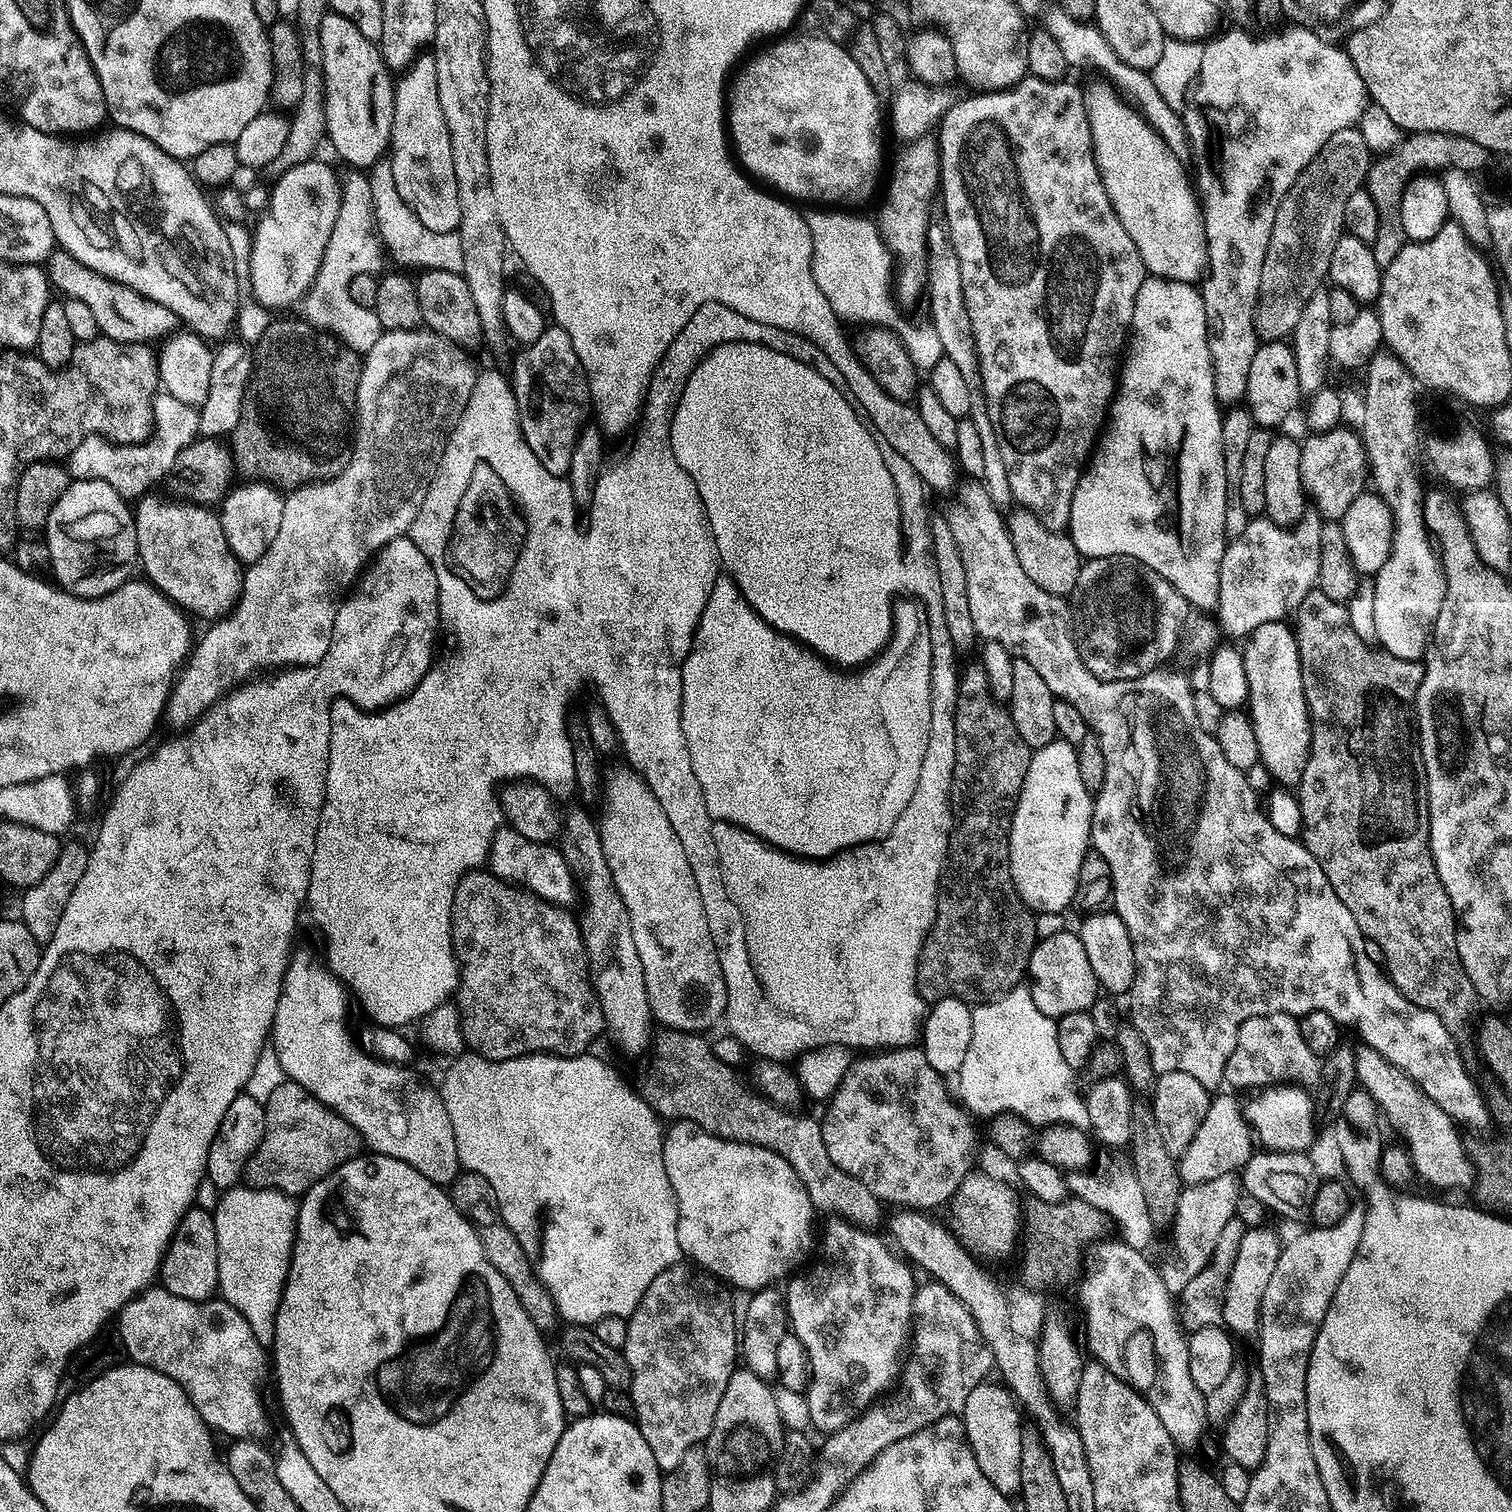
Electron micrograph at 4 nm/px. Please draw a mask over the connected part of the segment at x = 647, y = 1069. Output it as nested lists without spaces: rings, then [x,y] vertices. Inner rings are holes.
[[[664,1028],[655,1033],[643,1057],[644,1069],[640,1072],[638,1091],[642,1099],[656,1111],[656,1115],[668,1122],[689,1120],[710,1134],[722,1137],[723,1140],[740,1140],[743,1144],[757,1144],[774,1150],[779,1156],[787,1158],[790,1166],[794,1166],[798,1178],[806,1186],[806,1194],[810,1194],[813,1209],[820,1211],[821,1208],[822,1211],[828,1212],[827,1214],[841,1214],[861,1226],[876,1226],[872,1224],[880,1220],[881,1201],[877,1200],[874,1194],[870,1194],[870,1190],[866,1190],[866,1186],[862,1186],[858,1178],[854,1178],[833,1162],[822,1138],[820,1120],[812,1116],[799,1116],[798,1113],[792,1112],[796,1110],[789,1110],[777,1104],[763,1091],[743,1084],[736,1073],[739,1071],[715,1056],[712,1044],[704,1041],[704,1038],[699,1032],[683,1032],[678,1028]]]

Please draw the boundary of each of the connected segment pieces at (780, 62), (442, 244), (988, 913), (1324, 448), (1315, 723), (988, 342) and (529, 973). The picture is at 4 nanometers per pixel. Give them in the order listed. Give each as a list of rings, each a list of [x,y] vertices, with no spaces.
[[[797,34],[793,40],[783,40],[776,42],[781,42],[781,44],[766,49],[761,56],[754,57],[748,65],[745,63],[739,69],[740,77],[737,80],[735,77],[731,81],[730,91],[726,96],[726,127],[730,133],[730,144],[734,149],[735,159],[742,165],[743,171],[751,174],[757,181],[763,182],[765,185],[773,184],[773,186],[768,186],[775,189],[781,197],[791,198],[796,202],[813,200],[816,203],[813,205],[816,206],[848,206],[844,204],[860,204],[863,200],[870,199],[876,183],[880,180],[880,167],[884,164],[884,132],[880,129],[881,100],[877,98],[870,82],[862,74],[860,65],[857,64],[851,51],[843,43],[835,44],[834,41],[826,41],[824,38],[803,34]]]
[[[381,158],[372,165],[370,175],[370,194],[374,194],[374,214],[376,215],[376,230],[389,257],[402,260],[403,267],[427,270],[429,268],[449,268],[452,272],[460,272],[463,266],[462,242],[459,231],[435,232],[426,230],[416,215],[402,202],[402,194],[398,194],[398,186],[394,186],[394,170],[387,159]]]
[[[965,688],[961,695],[954,714],[955,792],[959,824],[940,877],[940,889],[936,892],[936,917],[922,942],[916,963],[916,989],[928,1002],[948,996],[967,1002],[983,1002],[1009,992],[1025,979],[1032,950],[1038,943],[1036,918],[1033,909],[1018,894],[1008,853],[1012,812],[1020,797],[1033,749],[1022,742],[1011,713],[1001,707],[1003,705],[988,688]]]
[[[1337,426],[1325,432],[1312,432],[1309,437],[1300,445],[1305,489],[1325,521],[1343,521],[1346,510],[1350,510],[1354,498],[1365,492],[1370,480],[1368,455],[1361,433]]]
[[[1313,590],[1310,594],[1306,594],[1306,598],[1302,598],[1302,602],[1294,610],[1294,617],[1296,616],[1294,631],[1302,666],[1302,690],[1306,694],[1308,717],[1312,723],[1312,741],[1308,751],[1308,761],[1302,770],[1302,778],[1298,785],[1298,799],[1304,822],[1302,842],[1308,847],[1310,854],[1314,854],[1318,866],[1322,866],[1330,886],[1334,886],[1334,894],[1338,894],[1338,898],[1342,898],[1342,902],[1346,905],[1346,910],[1350,910],[1350,914],[1354,914],[1354,922],[1358,922],[1365,937],[1374,939],[1380,944],[1383,959],[1388,960],[1386,970],[1390,975],[1392,985],[1410,1002],[1414,1002],[1414,1006],[1438,1014],[1438,1018],[1443,1024],[1457,1026],[1456,1024],[1467,1022],[1472,1007],[1478,1004],[1478,997],[1458,958],[1456,915],[1452,909],[1450,898],[1436,873],[1436,867],[1432,861],[1432,851],[1428,849],[1428,795],[1424,785],[1424,763],[1420,761],[1420,750],[1414,739],[1414,705],[1416,691],[1424,677],[1424,665],[1420,660],[1403,660],[1397,656],[1391,656],[1389,652],[1377,650],[1375,647],[1372,649],[1348,625],[1348,612],[1344,608],[1347,607],[1341,601],[1331,600],[1319,590]]]
[[[1031,74],[1025,75],[1024,79],[1013,84],[1011,88],[1003,90],[984,90],[979,93],[981,96],[968,96],[957,99],[950,110],[940,120],[938,133],[938,147],[940,149],[940,182],[939,193],[944,196],[944,215],[943,219],[949,232],[949,238],[952,240],[954,252],[958,256],[958,262],[961,264],[962,294],[965,296],[966,310],[969,311],[970,324],[973,326],[973,336],[976,339],[976,350],[980,358],[980,368],[982,383],[985,388],[986,406],[989,408],[990,422],[993,424],[993,432],[997,438],[998,449],[1001,450],[1002,462],[1008,471],[1009,488],[1012,491],[1012,499],[1021,507],[1028,508],[1041,522],[1055,532],[1064,532],[1068,527],[1070,518],[1070,502],[1076,489],[1076,483],[1080,480],[1080,473],[1089,459],[1090,453],[1104,427],[1104,421],[1108,414],[1108,406],[1112,402],[1112,397],[1116,395],[1116,386],[1118,383],[1118,361],[1122,356],[1122,349],[1126,344],[1126,337],[1129,335],[1132,327],[1132,315],[1134,314],[1134,298],[1138,298],[1138,286],[1142,286],[1146,269],[1142,262],[1142,254],[1138,254],[1138,246],[1134,246],[1134,238],[1126,234],[1126,226],[1118,218],[1114,206],[1106,192],[1106,186],[1102,180],[1102,174],[1098,170],[1098,162],[1094,154],[1092,145],[1092,135],[1090,134],[1090,122],[1088,121],[1088,105],[1086,103],[1086,92],[1082,87],[1071,84],[1068,78],[1059,78],[1056,80],[1043,80],[1038,76]]]
[[[473,870],[461,876],[452,903],[452,946],[462,965],[458,1005],[463,1016],[463,1034],[475,1055],[488,1060],[529,1054],[578,1056],[587,1053],[600,1031],[605,1031],[604,1007],[593,983],[584,934],[578,920],[568,912],[571,911],[567,907],[551,904],[499,880],[491,871]]]

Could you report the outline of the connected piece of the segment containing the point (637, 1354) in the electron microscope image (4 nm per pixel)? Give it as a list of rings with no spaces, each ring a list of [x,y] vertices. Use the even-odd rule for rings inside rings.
[[[677,1262],[654,1278],[654,1281],[647,1287],[642,1302],[628,1318],[627,1338],[622,1351],[631,1368],[632,1380],[628,1391],[631,1394],[631,1400],[634,1402],[634,1422],[639,1426],[640,1433],[650,1446],[651,1453],[654,1454],[655,1462],[658,1464],[661,1473],[672,1472],[673,1468],[678,1466],[682,1458],[685,1457],[688,1449],[707,1441],[710,1430],[713,1428],[714,1416],[718,1412],[718,1405],[722,1400],[722,1394],[725,1393],[726,1384],[735,1372],[740,1350],[740,1338],[738,1335],[738,1316],[737,1313],[736,1316],[734,1314],[731,1294],[733,1295],[729,1287],[712,1273],[684,1262]]]

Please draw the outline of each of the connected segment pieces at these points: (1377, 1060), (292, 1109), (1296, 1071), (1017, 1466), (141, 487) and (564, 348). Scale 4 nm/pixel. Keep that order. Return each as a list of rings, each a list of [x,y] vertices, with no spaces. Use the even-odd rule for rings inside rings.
[[[1362,1044],[1356,1048],[1356,1078],[1359,1085],[1370,1093],[1377,1107],[1388,1108],[1392,1114],[1390,1126],[1408,1126],[1404,1132],[1410,1136],[1405,1143],[1413,1160],[1415,1173],[1432,1186],[1452,1190],[1466,1190],[1475,1180],[1475,1171],[1468,1156],[1464,1154],[1462,1136],[1455,1124],[1436,1103],[1420,1104],[1416,1094],[1419,1087],[1400,1068],[1384,1060],[1372,1047]],[[1426,1116],[1426,1122],[1422,1122]]]
[[[290,1079],[282,1081],[278,1090],[274,1090],[274,1094],[263,1106],[266,1126],[262,1142],[248,1163],[246,1180],[249,1185],[272,1188],[296,1198],[347,1160],[361,1155],[360,1131],[300,1084],[295,1084]]]
[[[1286,1012],[1246,1018],[1234,1042],[1234,1054],[1230,1054],[1226,1062],[1224,1084],[1254,1090],[1283,1080],[1301,1082],[1306,1086],[1315,1085],[1318,1080],[1318,1053],[1302,1036],[1299,1019]]]
[[[985,1382],[970,1390],[962,1419],[968,1441],[974,1450],[974,1458],[978,1458],[978,1466],[982,1466],[982,1474],[994,1482],[1003,1496],[1011,1497],[1019,1493],[1022,1482],[1022,1434],[1025,1425],[1020,1424],[1022,1412],[1016,1397],[1003,1383],[995,1383]]]
[[[160,390],[152,399],[152,422],[154,427],[151,437],[139,444],[121,444],[99,435],[82,438],[82,442],[78,442],[76,449],[67,457],[66,467],[69,473],[78,480],[106,482],[110,486],[114,486],[114,490],[119,496],[125,498],[139,498],[145,495],[151,489],[148,488],[151,484],[158,483],[167,472],[171,473],[175,469],[178,454],[182,454],[184,447],[197,439],[200,431],[200,414],[193,405],[182,402],[168,392]]]
[[[548,326],[537,341],[530,341],[519,350],[510,371],[510,383],[524,441],[550,474],[563,477],[570,466],[575,440],[586,420],[584,403],[587,405],[590,400],[588,378],[578,362],[578,354],[574,354],[574,342],[570,342],[566,330]]]

